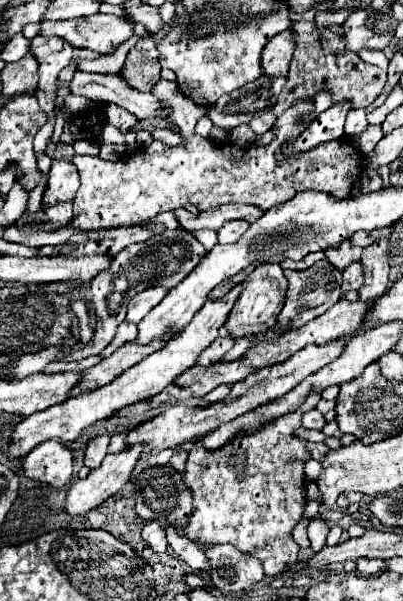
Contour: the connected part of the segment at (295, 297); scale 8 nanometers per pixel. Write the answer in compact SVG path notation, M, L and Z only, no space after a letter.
M327 259L317 261L315 265L311 265L305 271L285 269L283 273L289 281L289 289L287 289L285 305L283 305L281 313L277 315L277 327L287 327L287 329L301 327L303 323L315 319L317 315L331 309L341 299L341 271L331 267L331 263L327 263Z

